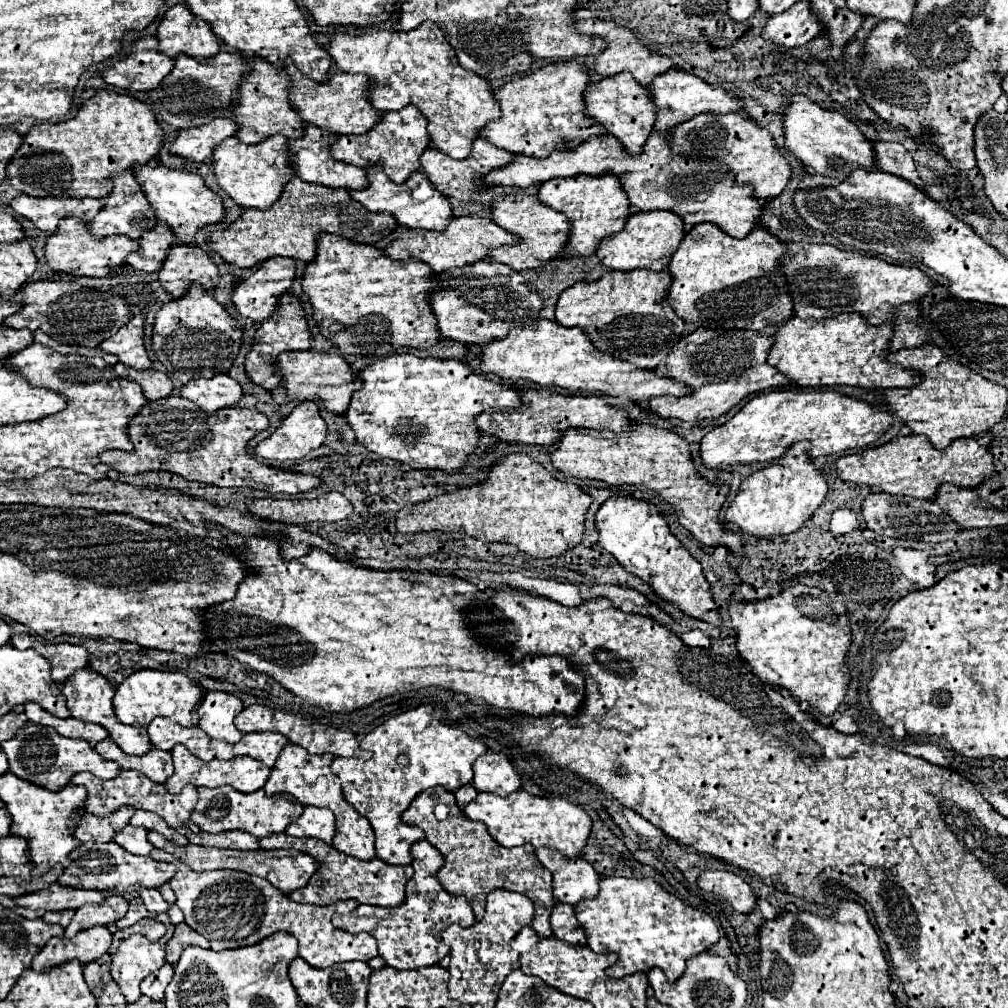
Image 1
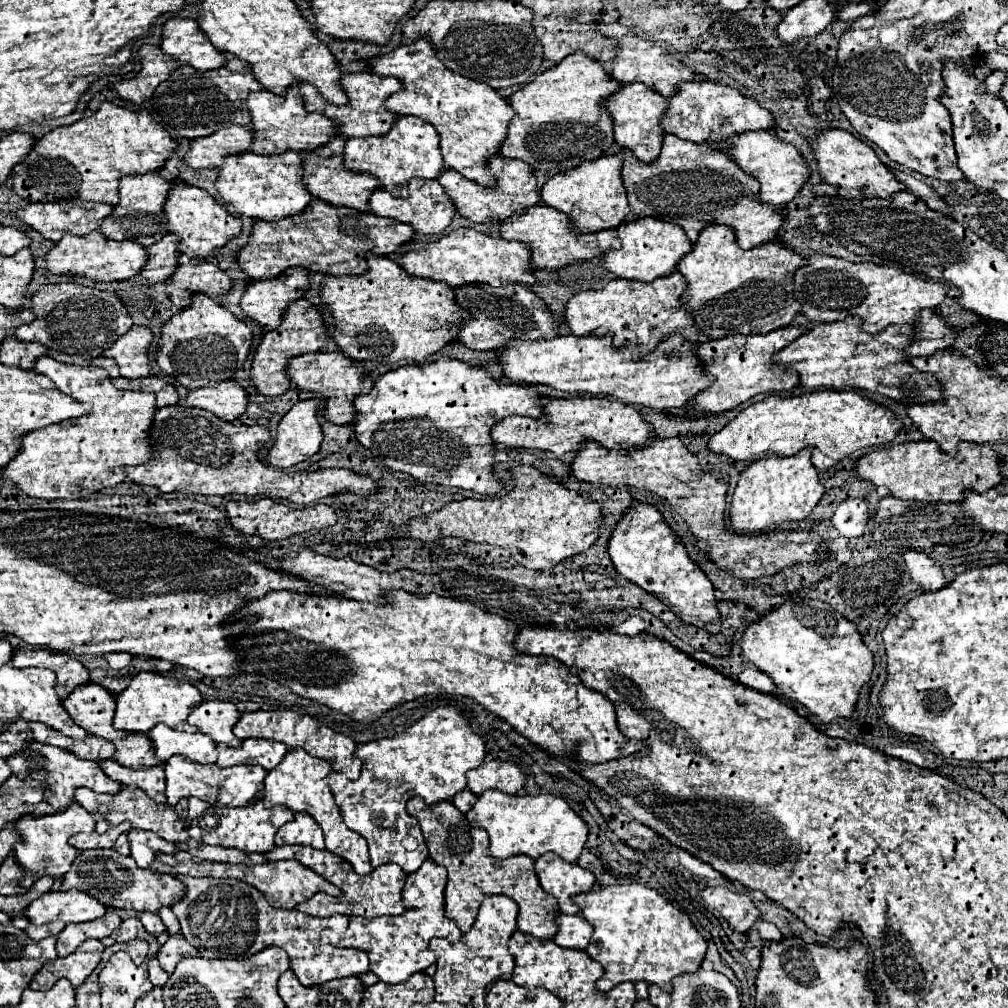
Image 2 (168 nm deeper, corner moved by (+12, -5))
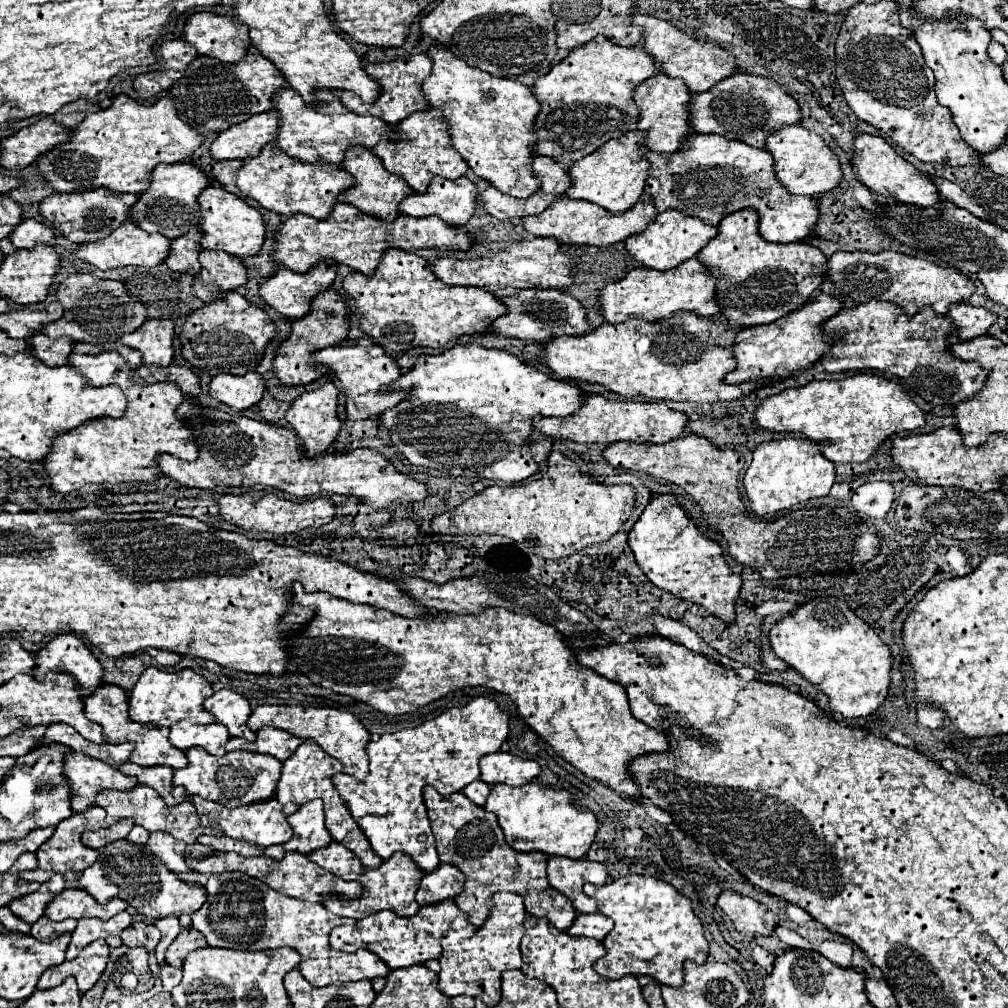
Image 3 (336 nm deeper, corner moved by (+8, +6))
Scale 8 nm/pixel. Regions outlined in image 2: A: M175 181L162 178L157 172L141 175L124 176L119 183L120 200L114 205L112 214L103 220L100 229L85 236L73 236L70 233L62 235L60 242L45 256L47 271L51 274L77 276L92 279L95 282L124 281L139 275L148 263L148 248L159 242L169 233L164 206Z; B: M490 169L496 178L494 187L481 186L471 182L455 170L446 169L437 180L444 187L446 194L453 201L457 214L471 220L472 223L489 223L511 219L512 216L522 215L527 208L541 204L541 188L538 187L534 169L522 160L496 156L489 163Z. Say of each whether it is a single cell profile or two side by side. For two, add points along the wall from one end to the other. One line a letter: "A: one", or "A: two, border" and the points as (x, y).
A: two, border (98, 231), (101, 231), (111, 239), (137, 241), (147, 248)
B: one

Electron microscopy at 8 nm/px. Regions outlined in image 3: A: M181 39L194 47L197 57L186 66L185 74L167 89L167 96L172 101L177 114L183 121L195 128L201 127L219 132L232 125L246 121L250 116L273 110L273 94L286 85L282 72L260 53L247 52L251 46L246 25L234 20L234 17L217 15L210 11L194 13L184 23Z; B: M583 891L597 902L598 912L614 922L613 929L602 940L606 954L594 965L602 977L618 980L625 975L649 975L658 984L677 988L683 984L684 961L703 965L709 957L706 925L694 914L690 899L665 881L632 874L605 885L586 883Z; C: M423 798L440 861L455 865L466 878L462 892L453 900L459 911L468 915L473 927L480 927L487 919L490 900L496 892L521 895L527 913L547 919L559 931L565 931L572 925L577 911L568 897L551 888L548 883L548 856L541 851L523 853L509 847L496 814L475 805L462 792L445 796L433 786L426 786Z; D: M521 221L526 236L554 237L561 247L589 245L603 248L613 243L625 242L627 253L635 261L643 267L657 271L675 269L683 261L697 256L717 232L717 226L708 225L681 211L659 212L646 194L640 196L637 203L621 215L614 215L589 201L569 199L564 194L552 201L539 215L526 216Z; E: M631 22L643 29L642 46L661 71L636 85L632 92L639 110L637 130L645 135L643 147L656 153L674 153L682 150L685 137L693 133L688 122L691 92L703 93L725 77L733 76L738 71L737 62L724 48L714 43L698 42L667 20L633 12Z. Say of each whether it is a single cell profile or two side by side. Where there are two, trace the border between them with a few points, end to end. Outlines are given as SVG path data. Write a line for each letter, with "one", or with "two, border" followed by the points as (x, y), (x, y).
A: two, border (247, 52), (233, 62), (227, 62), (207, 55), (197, 56)
B: one
C: one
D: two, border (658, 211), (641, 231), (632, 234), (625, 241)
E: two, border (661, 73), (664, 72), (668, 76), (679, 78), (690, 92)

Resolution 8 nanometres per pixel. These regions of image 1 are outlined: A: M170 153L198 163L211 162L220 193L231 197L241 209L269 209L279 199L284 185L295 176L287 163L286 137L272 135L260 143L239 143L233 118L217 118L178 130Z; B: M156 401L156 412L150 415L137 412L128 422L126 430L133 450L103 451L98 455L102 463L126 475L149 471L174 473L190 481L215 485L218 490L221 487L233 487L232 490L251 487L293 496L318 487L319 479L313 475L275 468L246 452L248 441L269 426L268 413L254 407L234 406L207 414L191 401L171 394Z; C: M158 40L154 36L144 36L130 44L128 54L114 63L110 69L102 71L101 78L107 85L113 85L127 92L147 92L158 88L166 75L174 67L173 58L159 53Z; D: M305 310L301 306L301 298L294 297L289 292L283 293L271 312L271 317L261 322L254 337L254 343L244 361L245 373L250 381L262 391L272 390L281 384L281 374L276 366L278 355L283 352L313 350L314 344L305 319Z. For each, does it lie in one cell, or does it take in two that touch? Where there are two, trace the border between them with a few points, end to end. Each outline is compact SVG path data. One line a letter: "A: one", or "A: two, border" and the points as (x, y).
A: two, border (234, 136), (227, 136), (213, 149), (211, 161)
B: one
C: one
D: one

